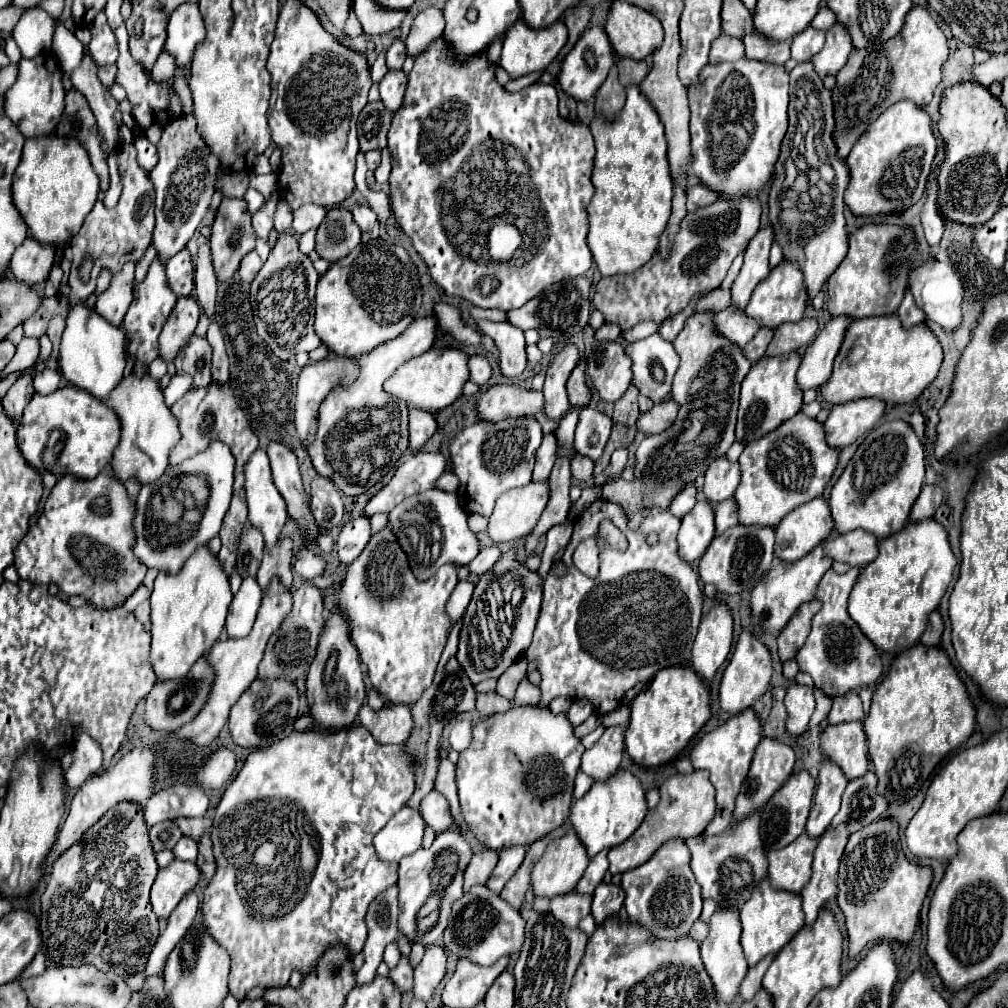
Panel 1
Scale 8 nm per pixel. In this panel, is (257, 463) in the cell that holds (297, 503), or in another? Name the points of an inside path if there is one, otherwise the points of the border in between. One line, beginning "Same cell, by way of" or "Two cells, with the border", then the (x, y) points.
Two cells, with the border (265, 449), (270, 461), (275, 487), (283, 496), (288, 516)

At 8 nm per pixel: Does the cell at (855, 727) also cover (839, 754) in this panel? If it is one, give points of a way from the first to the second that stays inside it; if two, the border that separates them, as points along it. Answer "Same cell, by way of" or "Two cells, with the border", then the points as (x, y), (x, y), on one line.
Same cell, by way of (844, 739)

